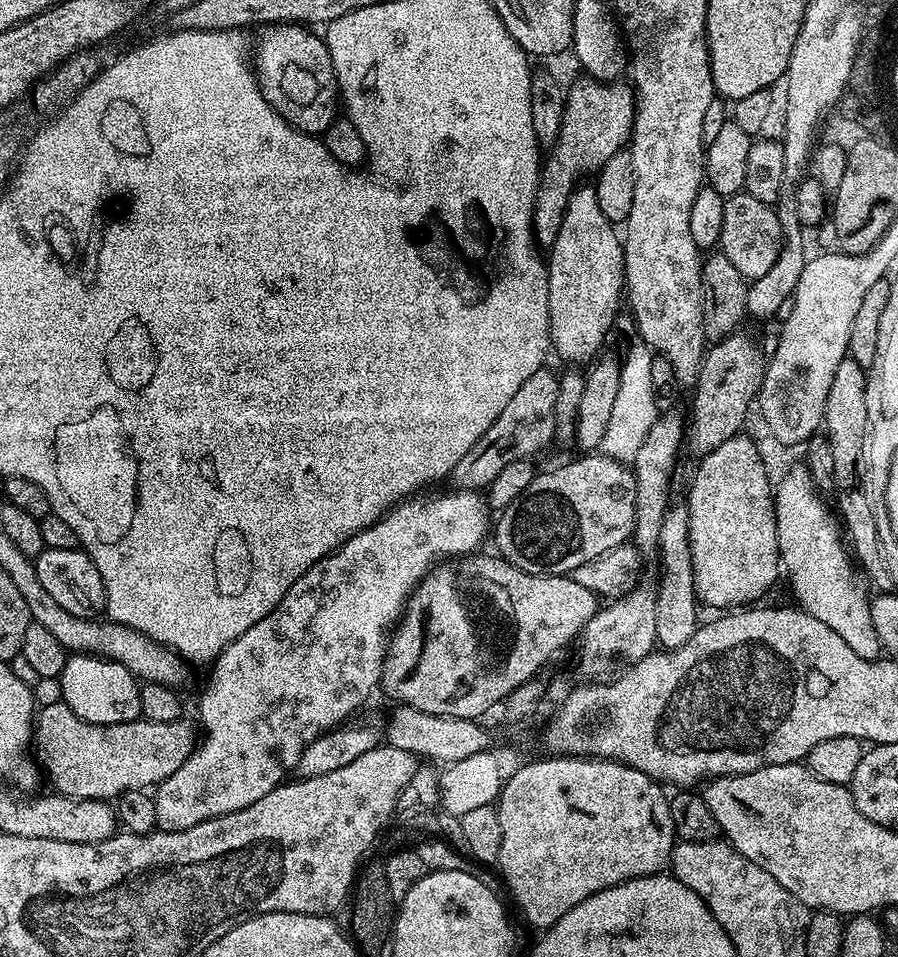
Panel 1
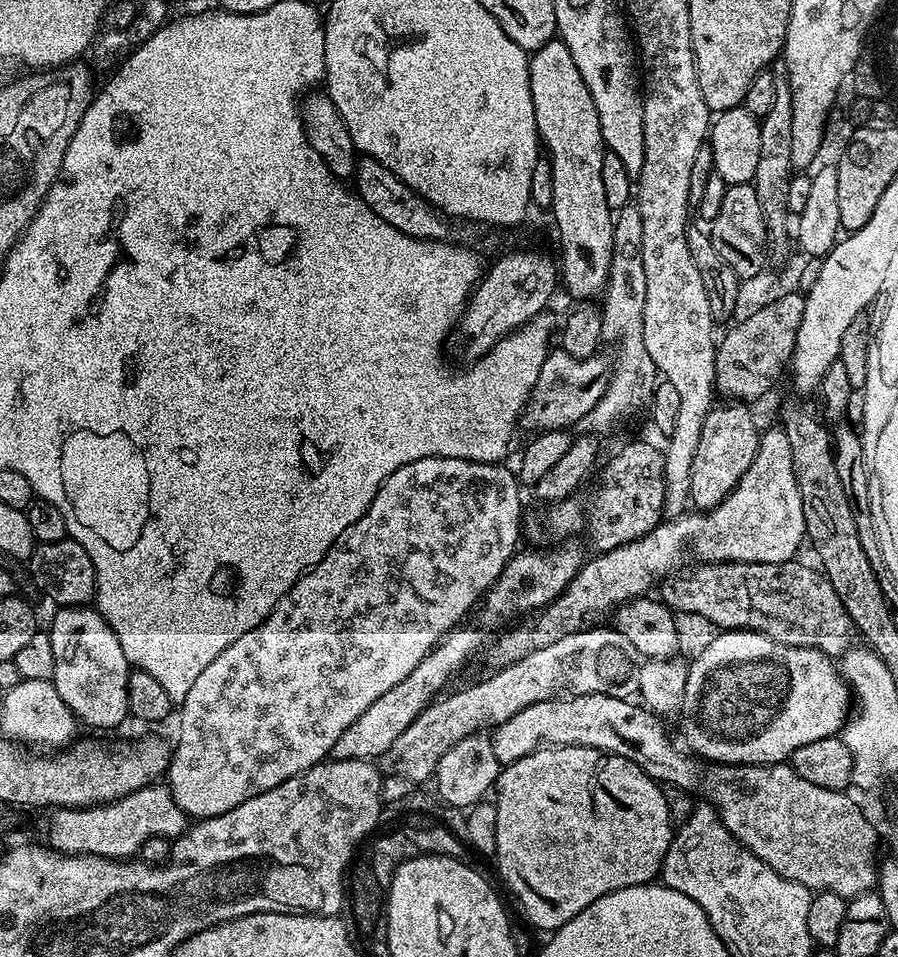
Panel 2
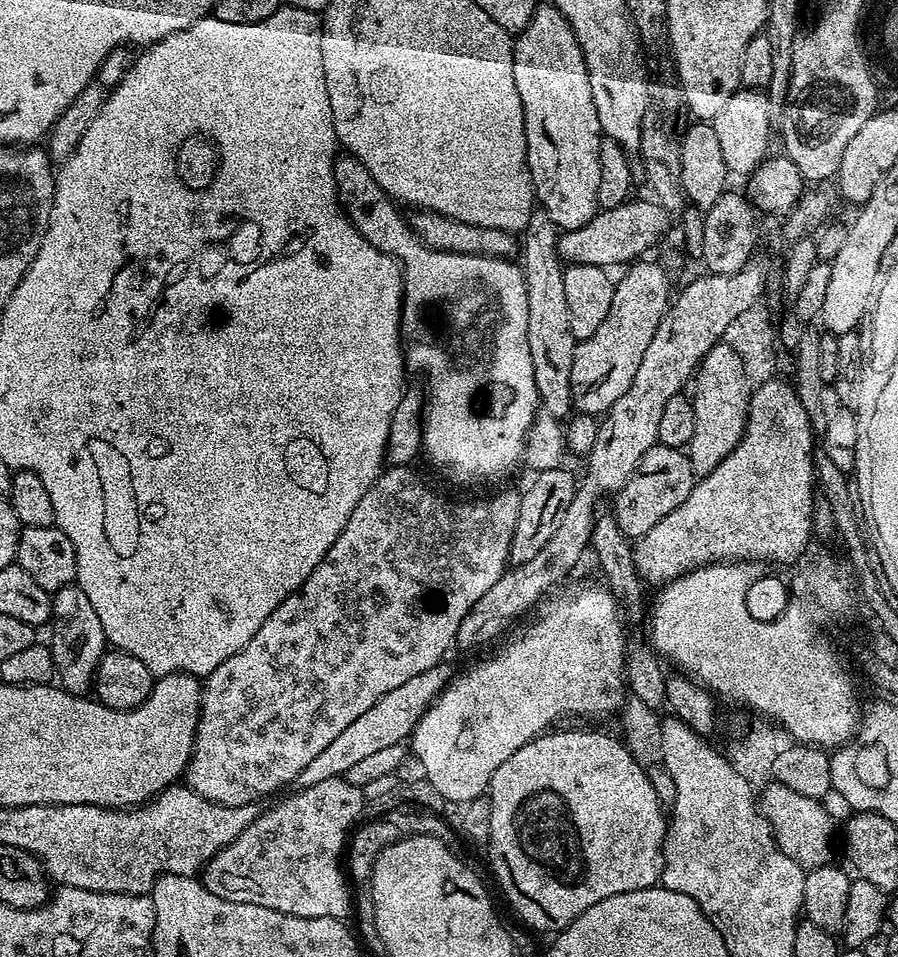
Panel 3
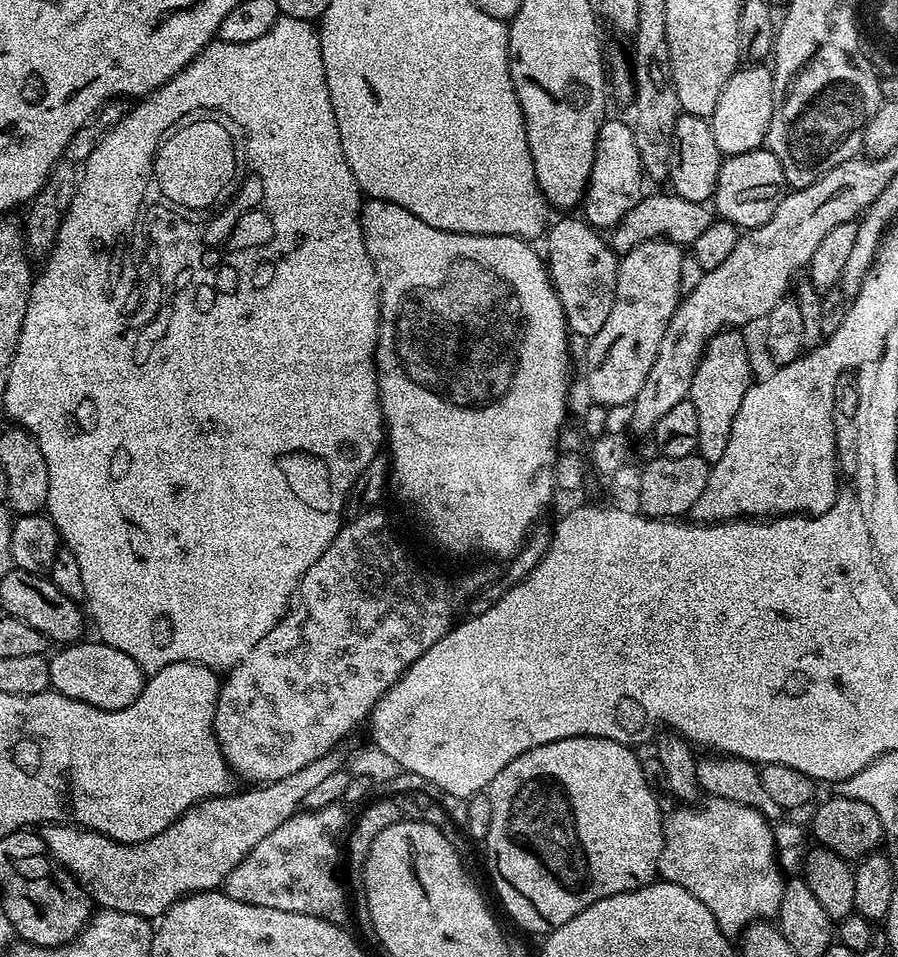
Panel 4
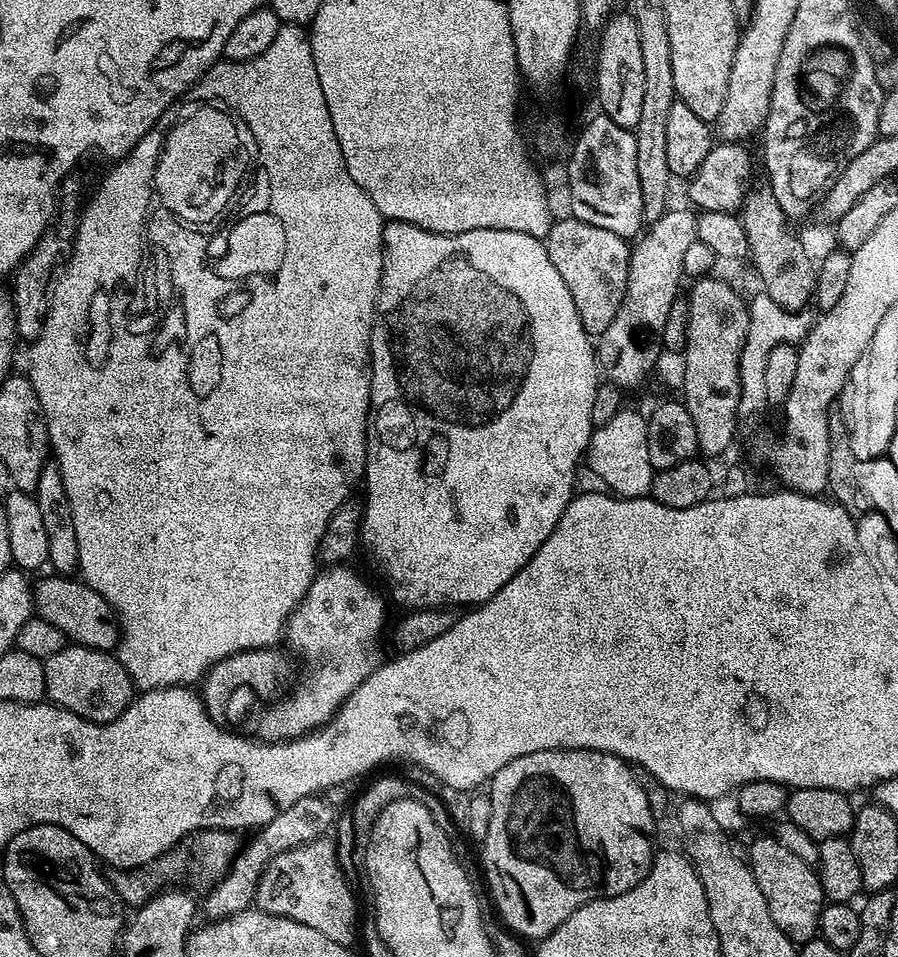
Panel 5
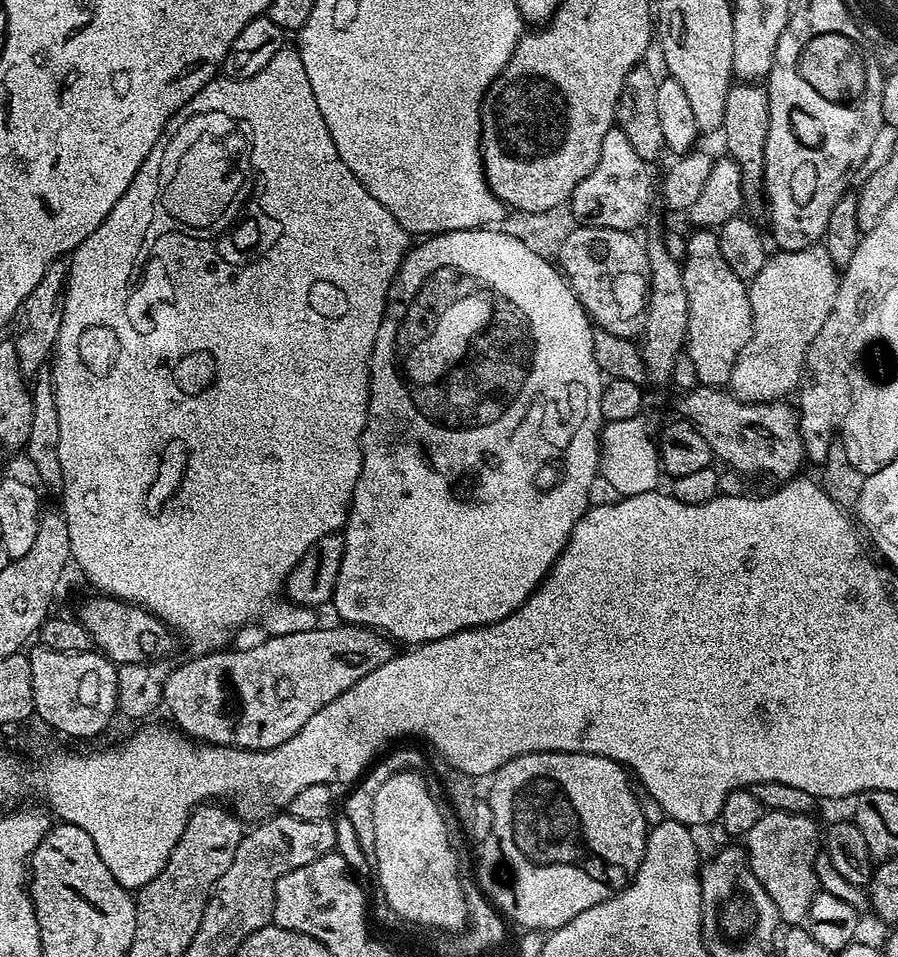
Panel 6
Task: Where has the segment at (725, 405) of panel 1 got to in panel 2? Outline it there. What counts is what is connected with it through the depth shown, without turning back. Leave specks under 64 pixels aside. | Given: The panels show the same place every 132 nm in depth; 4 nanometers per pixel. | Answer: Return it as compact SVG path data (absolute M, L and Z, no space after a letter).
M800 292L786 294L772 304L766 304L745 320L736 320L733 328L716 345L716 392L732 402L751 402L774 387L780 376L780 367L791 361L796 345L798 326L802 326L804 296Z

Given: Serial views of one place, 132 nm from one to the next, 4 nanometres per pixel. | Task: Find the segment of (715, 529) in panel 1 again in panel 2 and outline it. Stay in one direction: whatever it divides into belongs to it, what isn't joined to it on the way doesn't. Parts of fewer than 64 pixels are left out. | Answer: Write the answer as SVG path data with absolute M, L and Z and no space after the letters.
M720 402L706 414L706 422L702 422L702 438L698 438L698 450L694 453L694 466L690 466L691 503L700 510L710 510L722 503L736 489L736 484L750 470L754 462L754 454L760 445L761 429L756 428L751 407L744 402Z

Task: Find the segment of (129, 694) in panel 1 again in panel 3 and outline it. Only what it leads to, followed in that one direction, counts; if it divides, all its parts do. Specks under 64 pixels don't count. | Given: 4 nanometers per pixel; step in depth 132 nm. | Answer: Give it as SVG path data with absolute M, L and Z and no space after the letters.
M67 584L62 590L51 593L51 598L50 647L59 687L74 696L84 696L87 688L89 691L93 687L96 668L106 651L102 622L98 622L99 615L94 614L94 605L90 603L90 598L86 598L86 594L82 594L82 590L76 584Z

